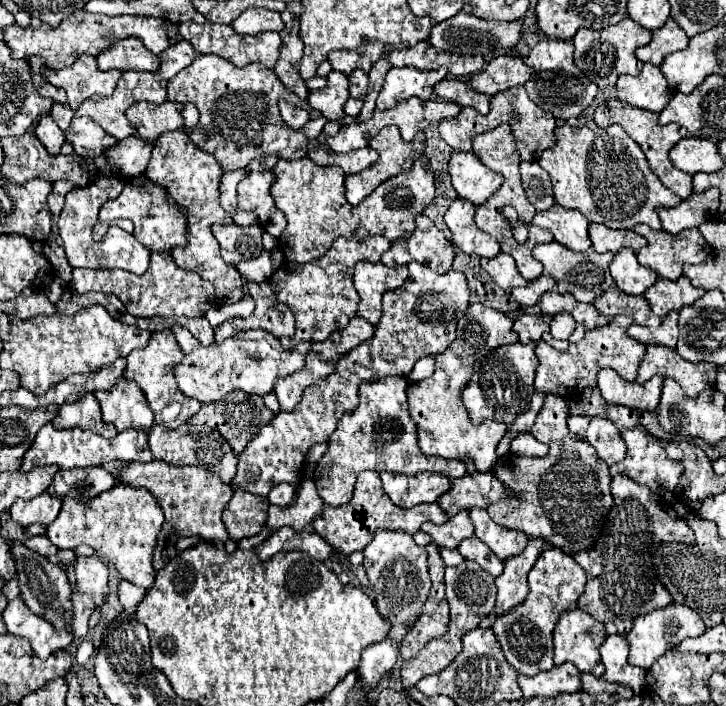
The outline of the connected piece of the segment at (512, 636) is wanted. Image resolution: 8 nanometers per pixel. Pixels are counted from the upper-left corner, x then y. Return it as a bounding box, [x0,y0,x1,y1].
[493,548,585,676]

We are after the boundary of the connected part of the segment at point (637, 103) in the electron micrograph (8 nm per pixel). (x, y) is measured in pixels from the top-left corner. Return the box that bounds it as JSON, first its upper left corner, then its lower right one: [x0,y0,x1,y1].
[617,64,671,112]

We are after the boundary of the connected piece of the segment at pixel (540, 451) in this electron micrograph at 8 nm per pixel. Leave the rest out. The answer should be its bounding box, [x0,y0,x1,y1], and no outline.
[511,432,547,456]

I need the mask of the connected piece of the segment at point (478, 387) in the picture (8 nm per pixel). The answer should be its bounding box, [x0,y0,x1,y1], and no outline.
[461,344,537,428]

